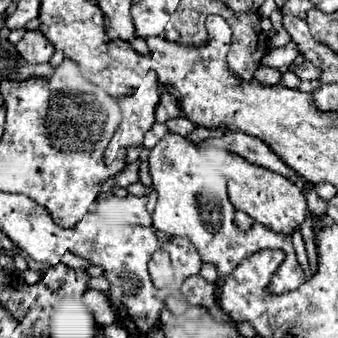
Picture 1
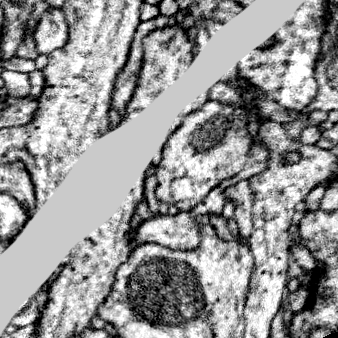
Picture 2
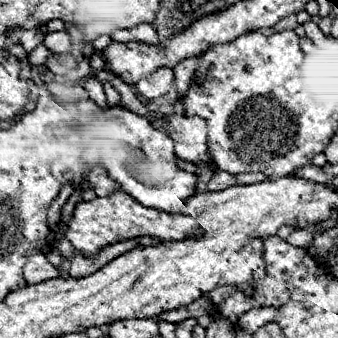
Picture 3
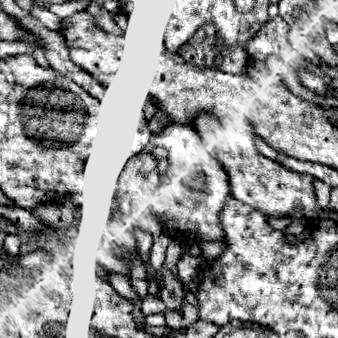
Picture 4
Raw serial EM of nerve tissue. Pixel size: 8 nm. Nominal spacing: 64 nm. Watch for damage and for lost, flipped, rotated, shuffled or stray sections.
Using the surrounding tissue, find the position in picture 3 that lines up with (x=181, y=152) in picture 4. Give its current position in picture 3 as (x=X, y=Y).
(x=175, y=182)

